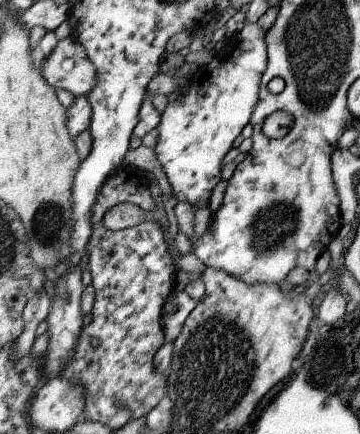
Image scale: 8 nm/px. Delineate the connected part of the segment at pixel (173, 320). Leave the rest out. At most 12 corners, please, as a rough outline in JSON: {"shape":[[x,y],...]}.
{"shape":[[178,291],[163,309],[164,344],[175,342],[198,301]]}

